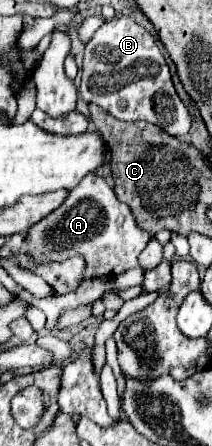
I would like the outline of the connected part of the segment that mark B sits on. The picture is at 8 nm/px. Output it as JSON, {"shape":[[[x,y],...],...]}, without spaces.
{"shape":[[[110,19],[86,43],[82,61],[80,95],[88,103],[96,103],[116,119],[148,121],[174,137],[190,131],[190,113],[178,97],[168,63],[154,43],[152,35],[134,19]]]}

